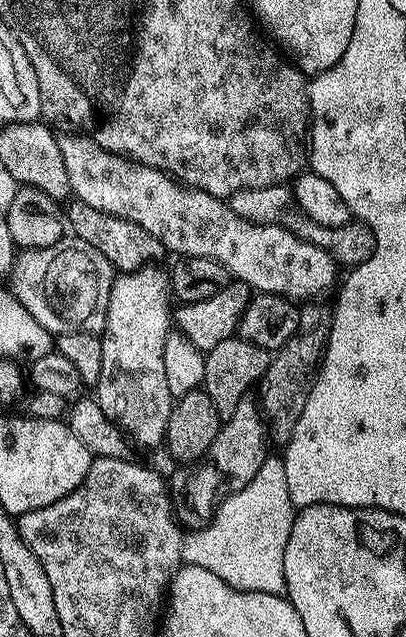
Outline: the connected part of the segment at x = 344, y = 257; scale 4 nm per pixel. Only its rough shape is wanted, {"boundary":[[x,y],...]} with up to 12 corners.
{"boundary":[[290,184],[242,189],[229,199],[246,221],[282,225],[340,266],[361,264],[373,231],[355,219],[321,227]]}

